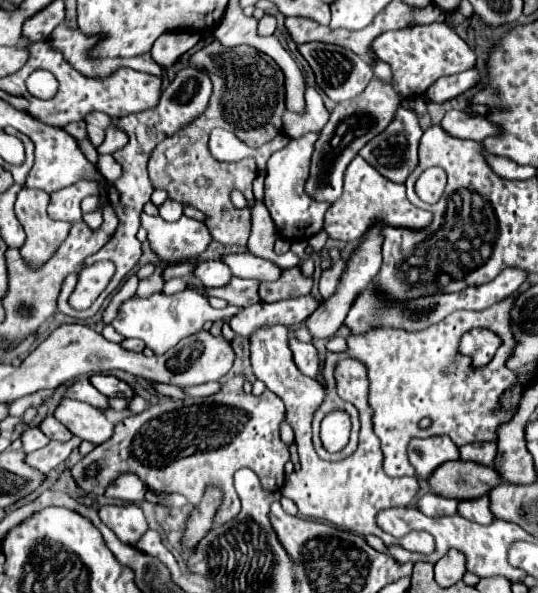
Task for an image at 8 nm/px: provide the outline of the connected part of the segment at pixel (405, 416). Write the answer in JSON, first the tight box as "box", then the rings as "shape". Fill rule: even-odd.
{"box":[344,298,518,476],"shape":[[[504,298],[504,302],[496,302],[496,306],[482,312],[454,312],[428,330],[368,330],[368,334],[350,334],[346,338],[348,350],[344,354],[356,354],[368,368],[374,432],[382,444],[382,468],[388,476],[414,476],[414,468],[406,458],[406,446],[414,436],[426,438],[446,434],[456,446],[468,442],[496,442],[500,422],[508,422],[508,418],[516,414],[518,408],[504,410],[502,406],[502,396],[518,384],[518,374],[506,368],[512,346],[516,346],[512,322],[508,318],[512,300],[516,298]],[[476,326],[490,328],[502,338],[502,348],[496,352],[494,360],[480,368],[474,368],[470,358],[458,352],[462,334]],[[422,418],[430,418],[432,424],[422,428]]]}

